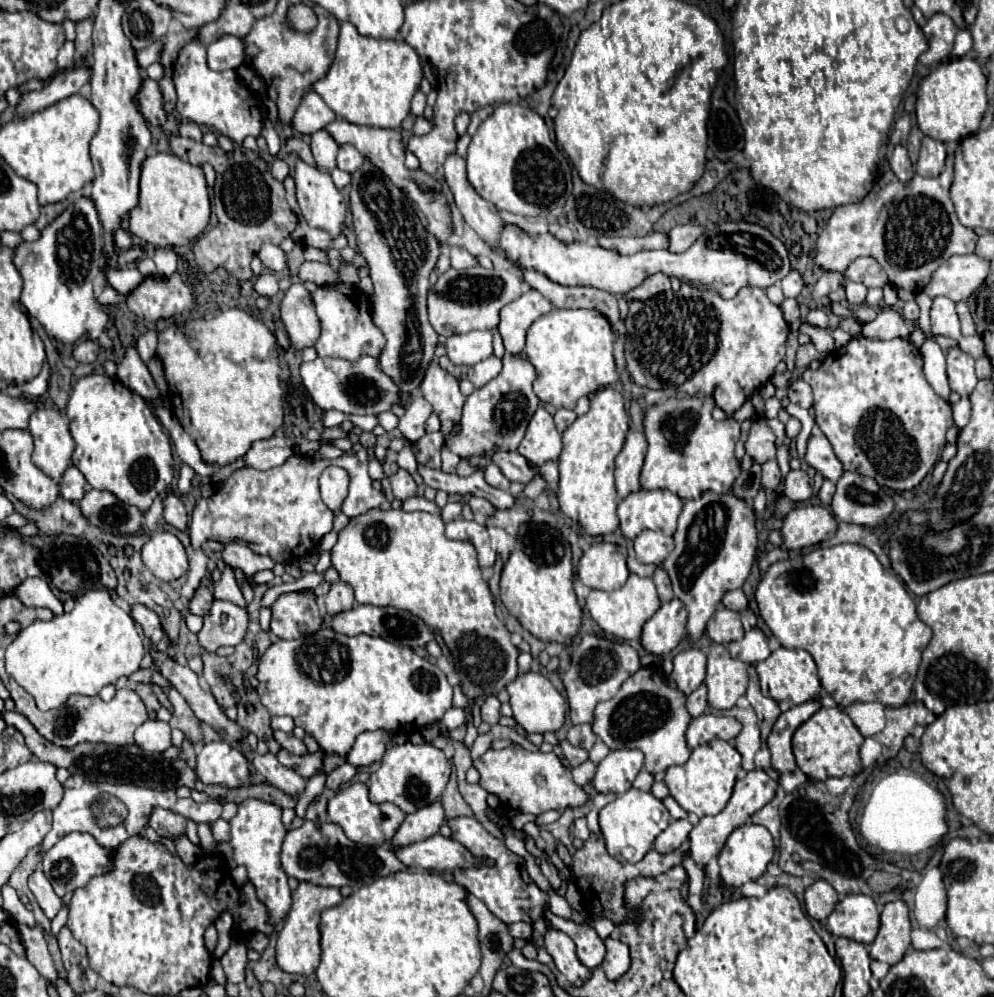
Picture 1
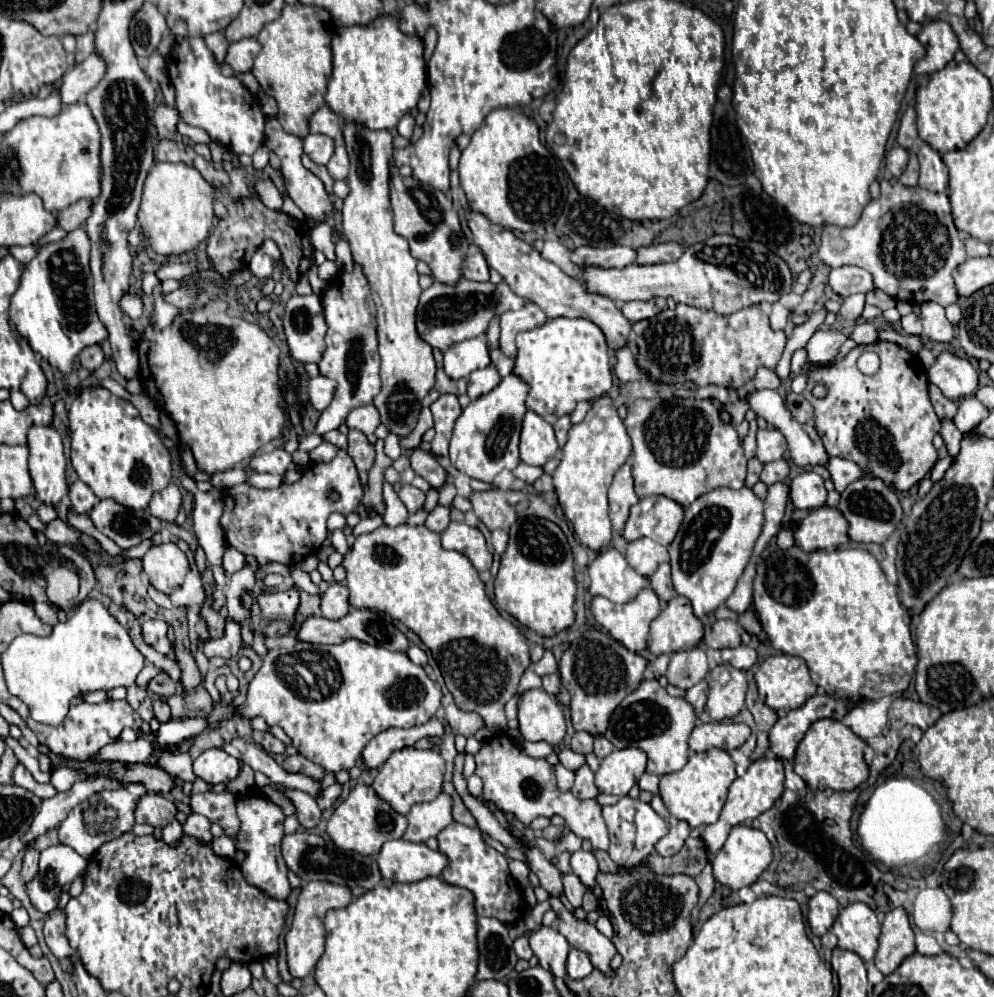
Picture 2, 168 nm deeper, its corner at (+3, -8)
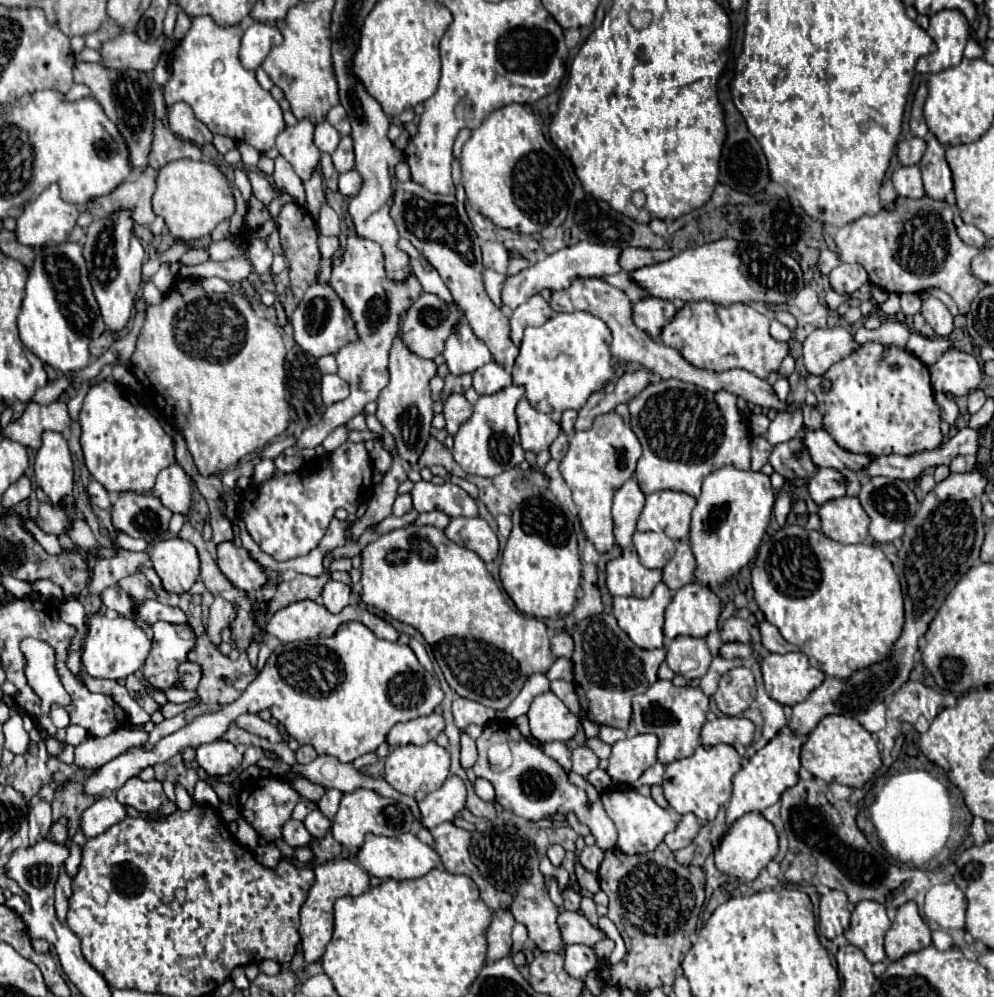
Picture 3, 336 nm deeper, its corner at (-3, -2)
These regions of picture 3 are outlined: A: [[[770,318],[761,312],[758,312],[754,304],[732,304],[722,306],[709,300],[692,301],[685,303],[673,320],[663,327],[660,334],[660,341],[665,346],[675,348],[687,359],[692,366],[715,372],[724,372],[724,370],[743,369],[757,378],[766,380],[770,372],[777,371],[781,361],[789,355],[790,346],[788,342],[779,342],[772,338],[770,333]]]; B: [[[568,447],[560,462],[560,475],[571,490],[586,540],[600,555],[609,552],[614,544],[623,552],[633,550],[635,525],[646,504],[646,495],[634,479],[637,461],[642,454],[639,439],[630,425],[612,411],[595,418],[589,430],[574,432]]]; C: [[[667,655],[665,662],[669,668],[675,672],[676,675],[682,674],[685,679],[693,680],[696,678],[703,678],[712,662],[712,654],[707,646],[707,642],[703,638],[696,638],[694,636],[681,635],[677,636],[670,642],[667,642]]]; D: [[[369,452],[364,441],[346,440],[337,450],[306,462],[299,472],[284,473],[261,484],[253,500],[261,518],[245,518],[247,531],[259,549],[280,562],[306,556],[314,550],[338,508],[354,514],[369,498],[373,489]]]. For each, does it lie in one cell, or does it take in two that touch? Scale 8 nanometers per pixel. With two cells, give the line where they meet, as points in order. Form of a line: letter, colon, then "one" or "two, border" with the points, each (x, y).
A: one
B: two, border (633, 478), (631, 477), (612, 498), (612, 531), (613, 539), (616, 543)
C: one
D: one

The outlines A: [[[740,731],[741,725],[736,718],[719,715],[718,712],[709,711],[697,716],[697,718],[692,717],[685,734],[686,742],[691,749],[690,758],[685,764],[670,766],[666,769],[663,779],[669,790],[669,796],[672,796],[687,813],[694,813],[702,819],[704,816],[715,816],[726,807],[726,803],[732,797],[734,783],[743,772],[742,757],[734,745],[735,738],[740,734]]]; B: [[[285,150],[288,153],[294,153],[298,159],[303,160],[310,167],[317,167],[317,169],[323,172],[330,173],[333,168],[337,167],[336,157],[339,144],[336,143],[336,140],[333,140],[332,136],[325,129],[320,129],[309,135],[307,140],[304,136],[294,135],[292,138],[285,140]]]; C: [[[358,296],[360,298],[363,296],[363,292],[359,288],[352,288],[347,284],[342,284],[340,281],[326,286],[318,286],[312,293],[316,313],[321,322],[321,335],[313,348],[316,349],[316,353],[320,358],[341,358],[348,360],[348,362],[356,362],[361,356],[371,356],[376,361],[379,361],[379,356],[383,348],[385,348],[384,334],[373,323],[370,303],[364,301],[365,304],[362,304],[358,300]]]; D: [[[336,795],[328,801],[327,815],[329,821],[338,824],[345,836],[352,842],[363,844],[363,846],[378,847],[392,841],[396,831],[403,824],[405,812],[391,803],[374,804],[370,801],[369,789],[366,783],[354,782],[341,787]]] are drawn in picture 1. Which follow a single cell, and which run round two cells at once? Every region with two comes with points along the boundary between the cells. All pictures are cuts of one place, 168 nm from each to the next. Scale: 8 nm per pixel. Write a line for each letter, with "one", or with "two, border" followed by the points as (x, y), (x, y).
A: two, border (733, 742), (716, 738), (691, 749)
B: two, border (307, 139), (312, 157), (317, 166)
C: one
D: one

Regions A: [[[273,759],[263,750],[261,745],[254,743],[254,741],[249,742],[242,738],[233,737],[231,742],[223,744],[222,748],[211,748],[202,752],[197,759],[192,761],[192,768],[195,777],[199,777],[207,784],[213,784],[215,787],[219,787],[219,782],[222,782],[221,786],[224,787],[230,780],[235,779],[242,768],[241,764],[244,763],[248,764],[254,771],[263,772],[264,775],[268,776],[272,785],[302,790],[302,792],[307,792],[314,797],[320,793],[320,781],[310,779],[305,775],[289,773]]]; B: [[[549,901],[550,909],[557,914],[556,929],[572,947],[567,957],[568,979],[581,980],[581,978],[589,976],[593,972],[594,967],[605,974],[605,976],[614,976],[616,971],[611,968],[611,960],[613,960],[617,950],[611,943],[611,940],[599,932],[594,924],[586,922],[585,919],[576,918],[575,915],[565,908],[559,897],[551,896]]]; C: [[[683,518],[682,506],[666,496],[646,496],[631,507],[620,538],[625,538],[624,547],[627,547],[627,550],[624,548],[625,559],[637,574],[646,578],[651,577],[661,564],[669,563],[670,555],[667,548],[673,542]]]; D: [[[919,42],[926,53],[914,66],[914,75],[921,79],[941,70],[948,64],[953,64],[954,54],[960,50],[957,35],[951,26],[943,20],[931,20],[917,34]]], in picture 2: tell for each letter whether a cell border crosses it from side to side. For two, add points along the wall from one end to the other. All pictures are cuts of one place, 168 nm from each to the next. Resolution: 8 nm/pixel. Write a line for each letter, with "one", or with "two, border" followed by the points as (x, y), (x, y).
A: two, border (222, 748), (231, 755), (241, 763)
B: two, border (572, 948), (581, 949), (594, 966)
C: two, border (625, 544), (645, 536), (655, 539), (667, 547)
D: one

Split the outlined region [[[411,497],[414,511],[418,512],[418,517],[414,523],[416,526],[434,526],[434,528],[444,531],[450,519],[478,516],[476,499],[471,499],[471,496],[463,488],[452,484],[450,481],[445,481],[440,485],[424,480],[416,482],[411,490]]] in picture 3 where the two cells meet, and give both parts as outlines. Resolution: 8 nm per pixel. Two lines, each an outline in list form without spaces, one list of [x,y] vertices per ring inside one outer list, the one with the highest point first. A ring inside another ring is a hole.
[[[421,480],[414,484],[411,490],[414,511],[418,513],[439,510],[449,519],[458,517],[478,516],[476,499],[450,481],[436,485],[433,482]]]
[[[433,510],[431,512],[418,513],[418,517],[415,519],[414,525],[416,526],[434,526],[439,530],[444,531],[449,524],[449,516],[439,511]]]

